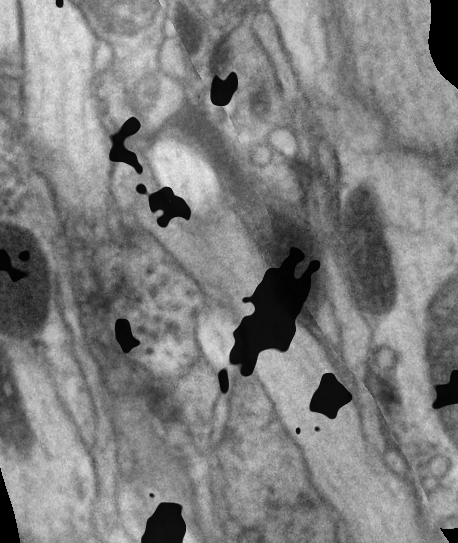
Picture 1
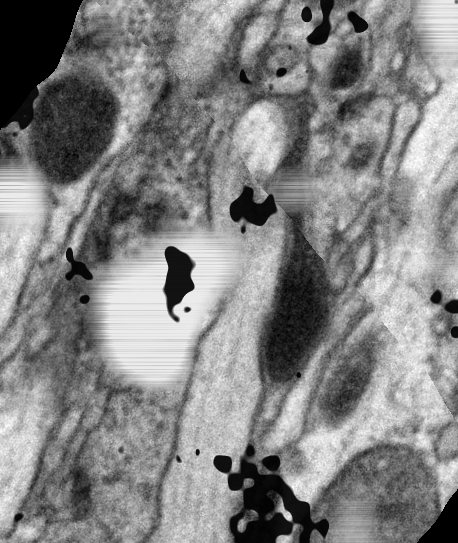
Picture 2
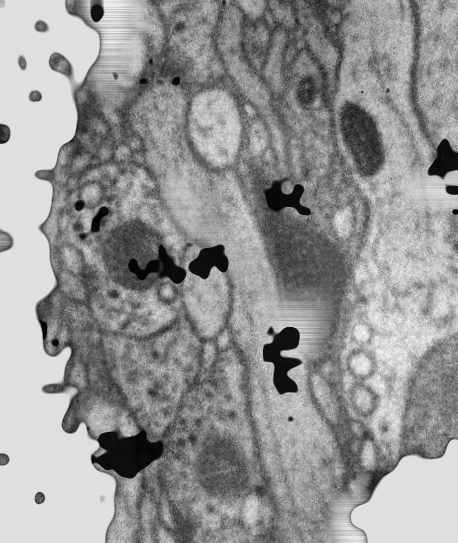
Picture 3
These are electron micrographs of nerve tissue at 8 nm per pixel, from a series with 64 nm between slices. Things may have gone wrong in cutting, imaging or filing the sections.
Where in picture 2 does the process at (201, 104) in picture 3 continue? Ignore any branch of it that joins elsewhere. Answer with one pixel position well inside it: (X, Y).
(260, 138)

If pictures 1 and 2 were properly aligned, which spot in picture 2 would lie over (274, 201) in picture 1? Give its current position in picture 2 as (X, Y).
(317, 272)

